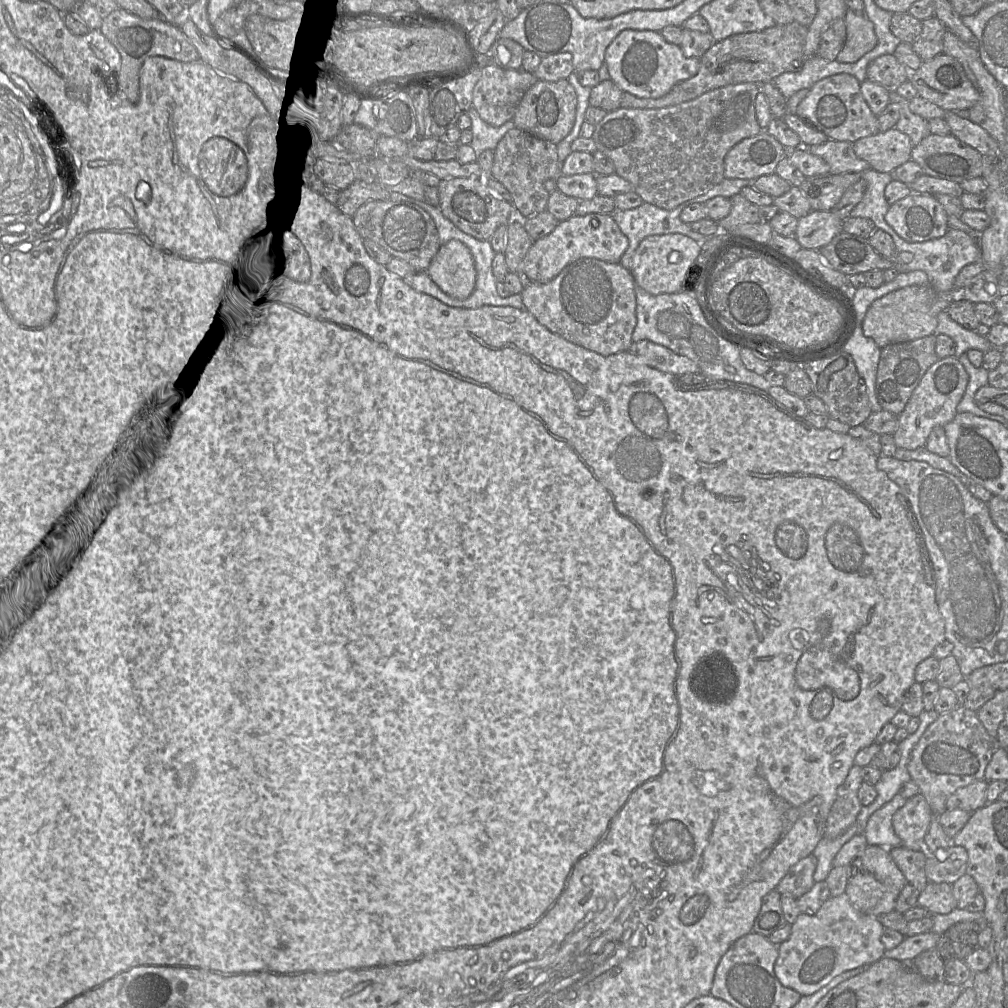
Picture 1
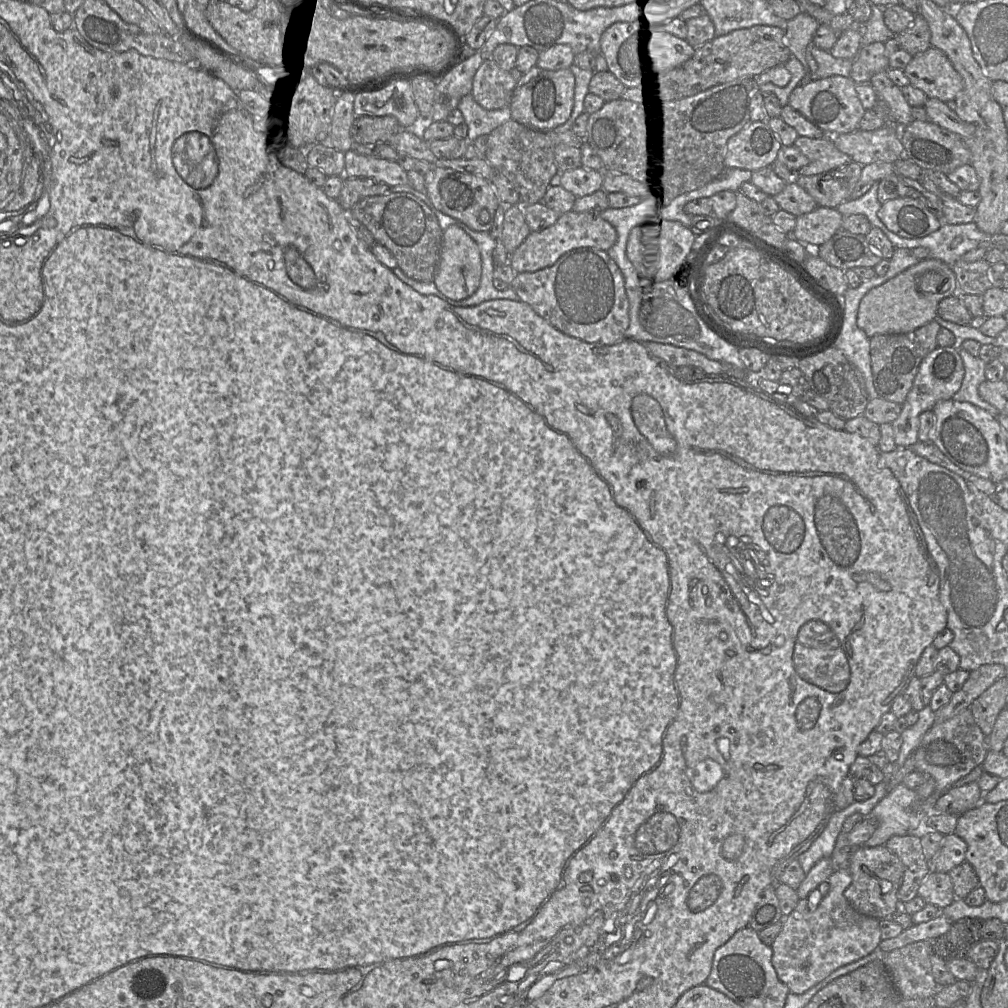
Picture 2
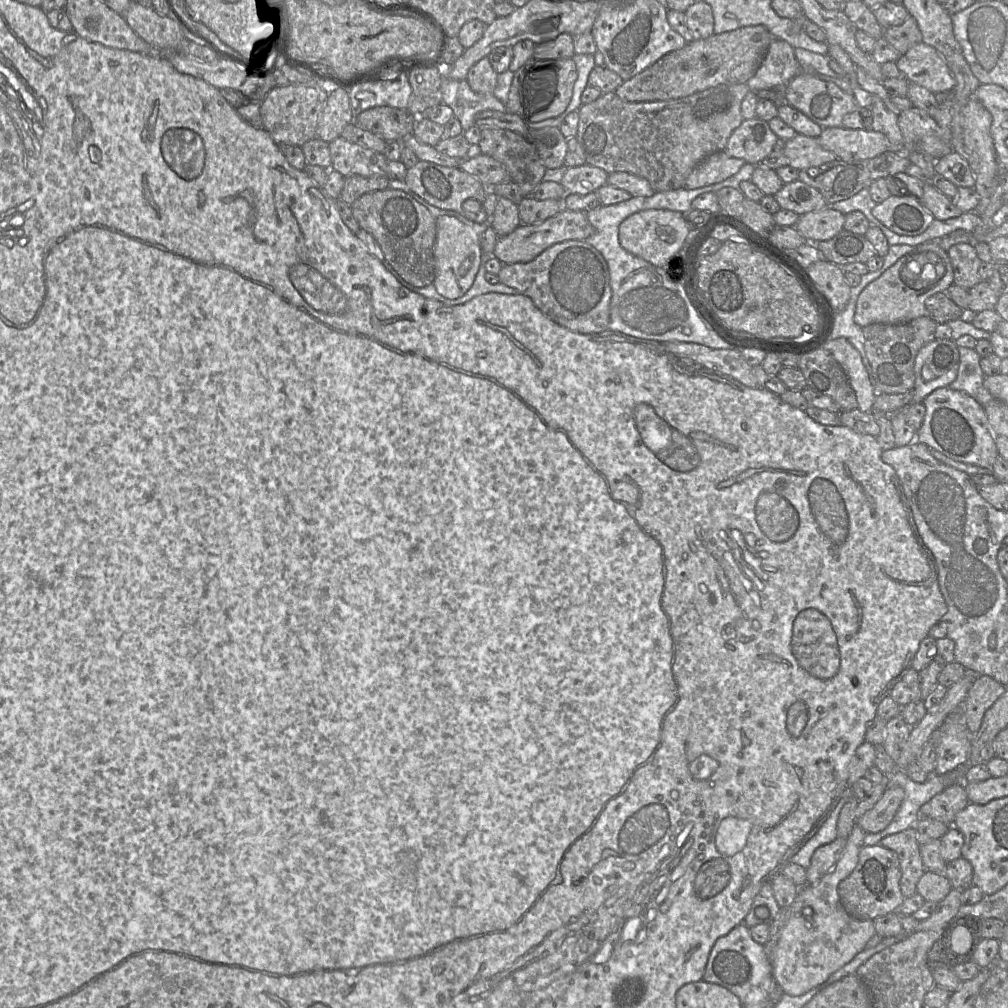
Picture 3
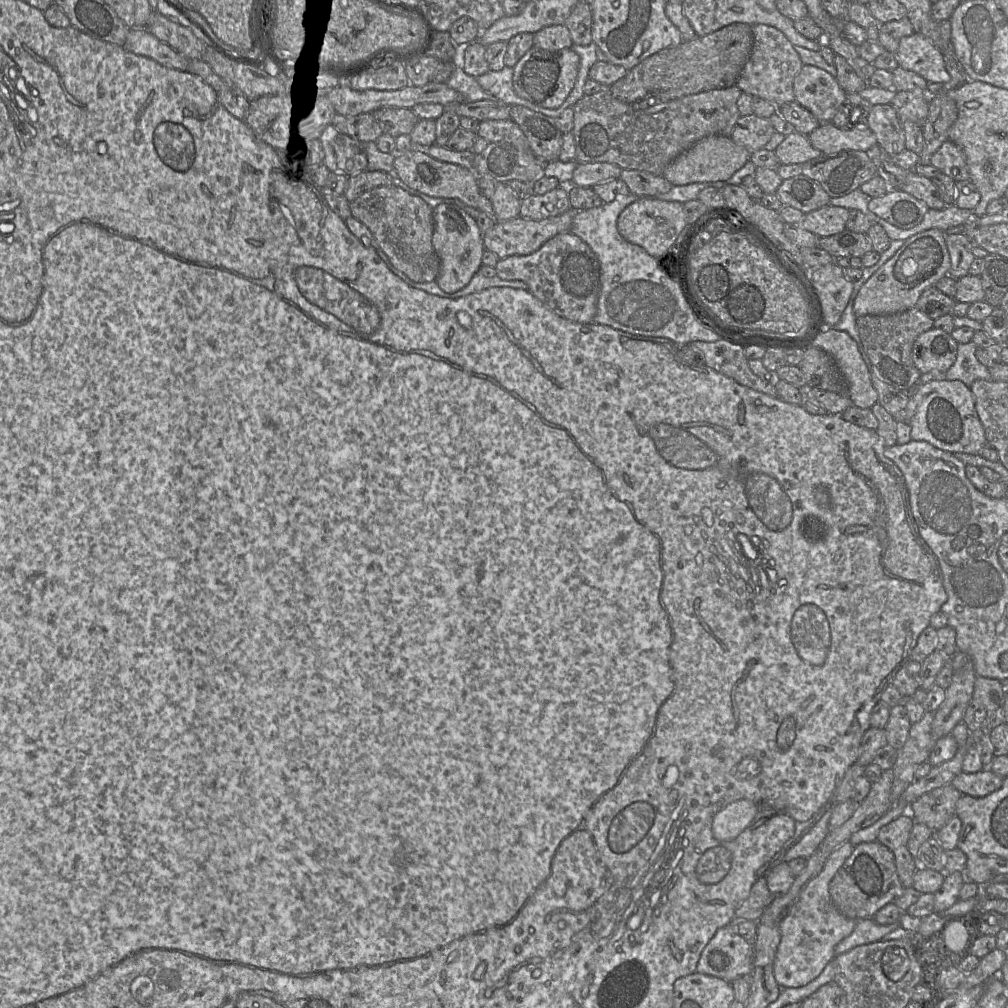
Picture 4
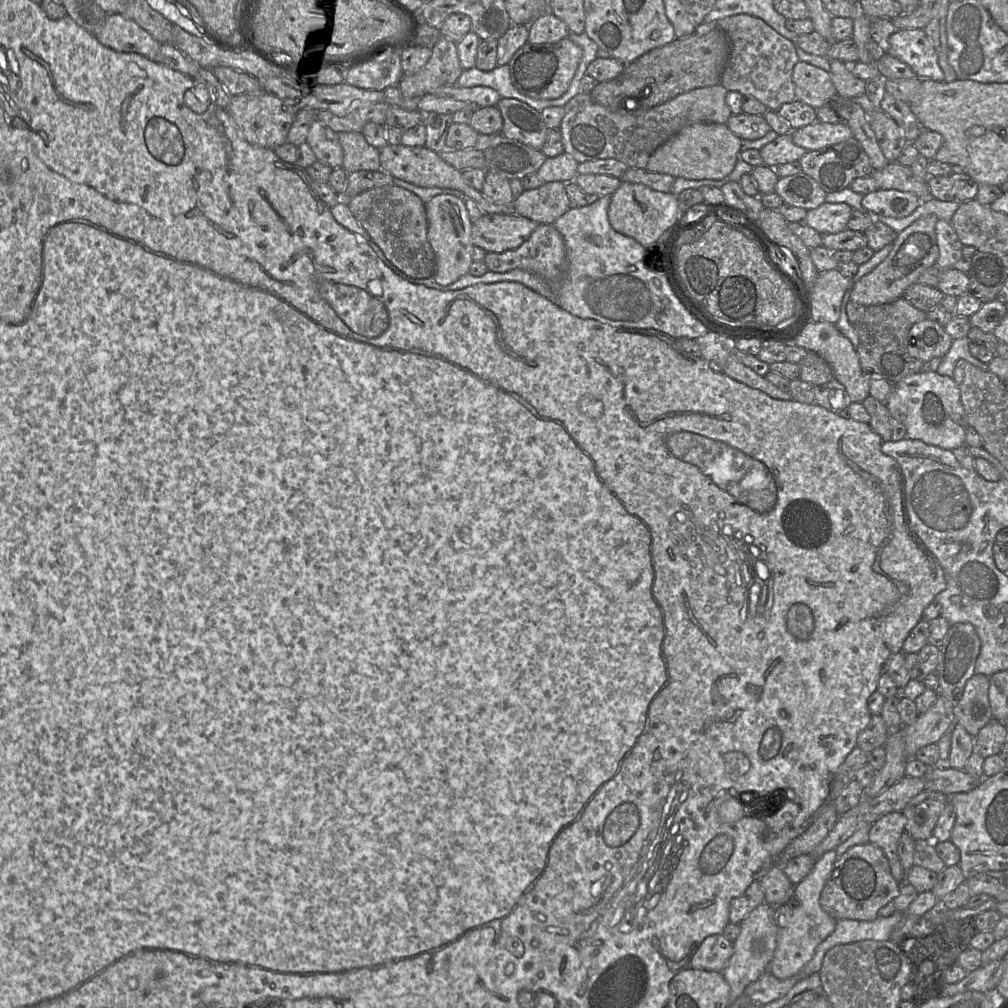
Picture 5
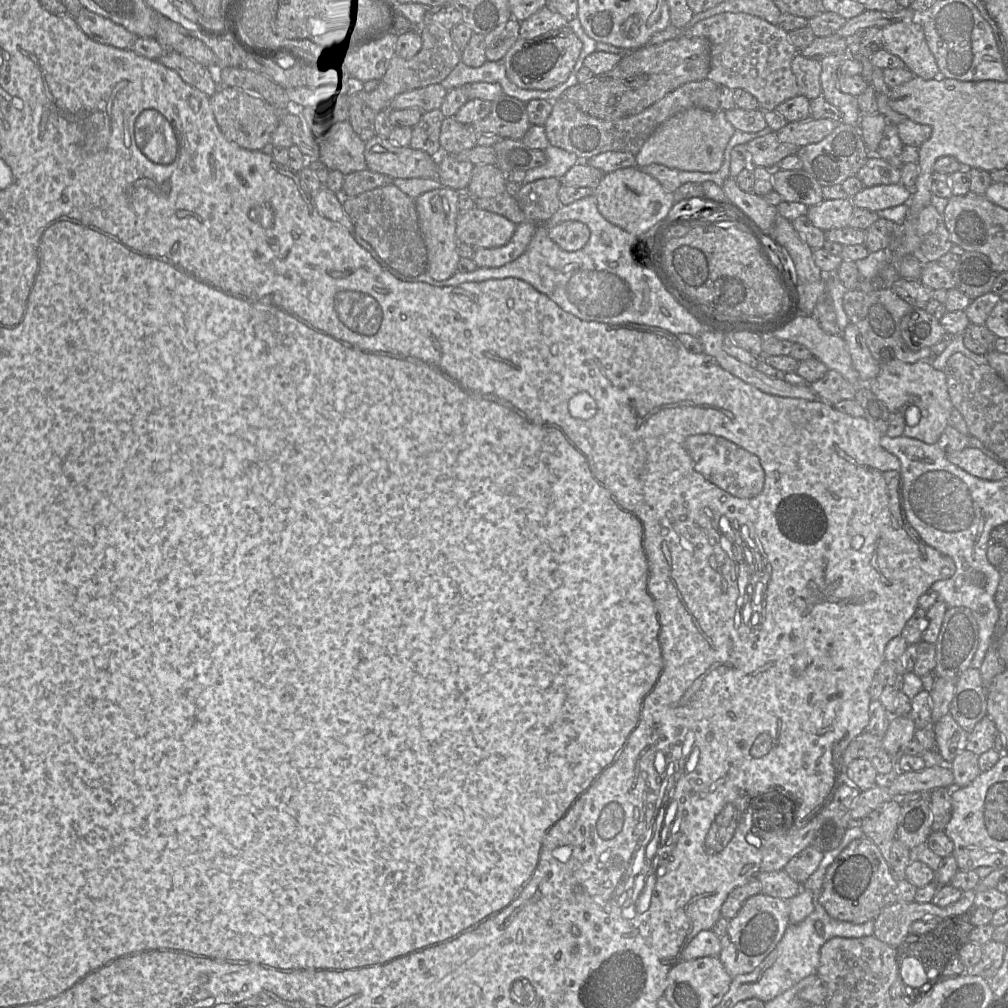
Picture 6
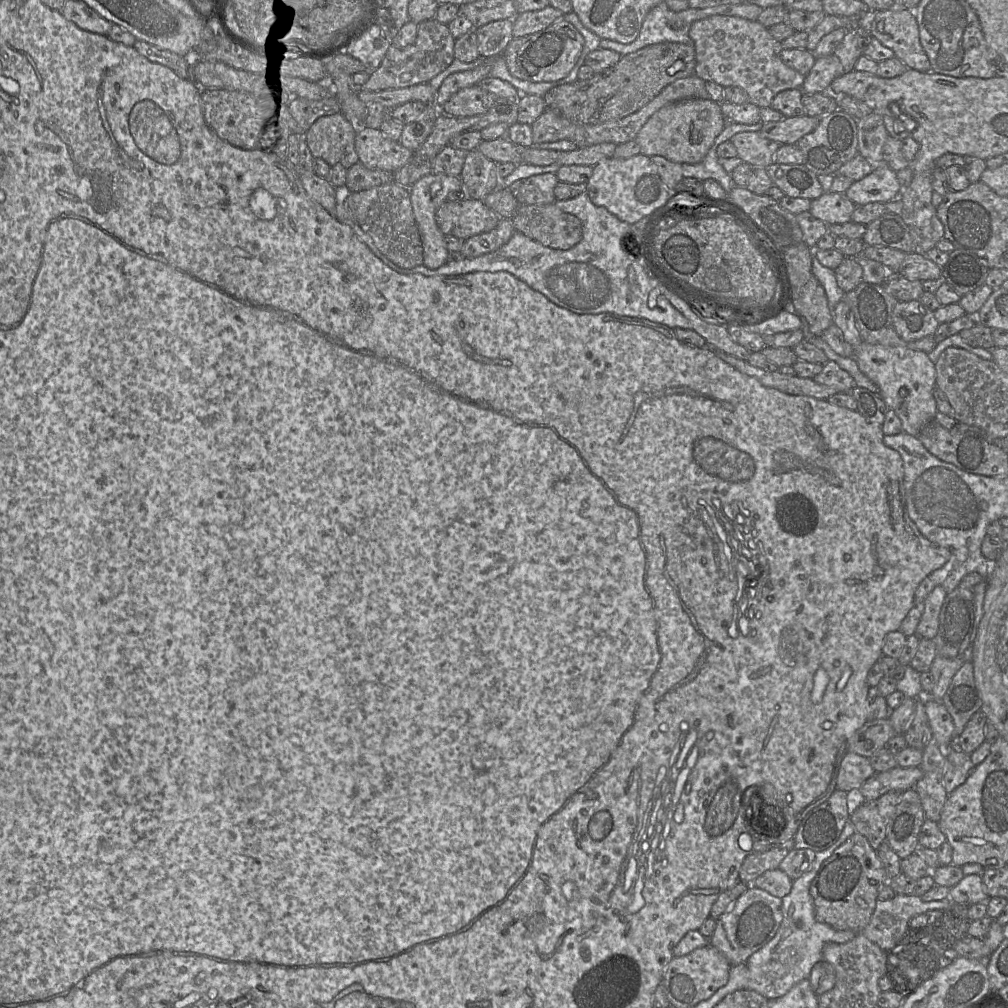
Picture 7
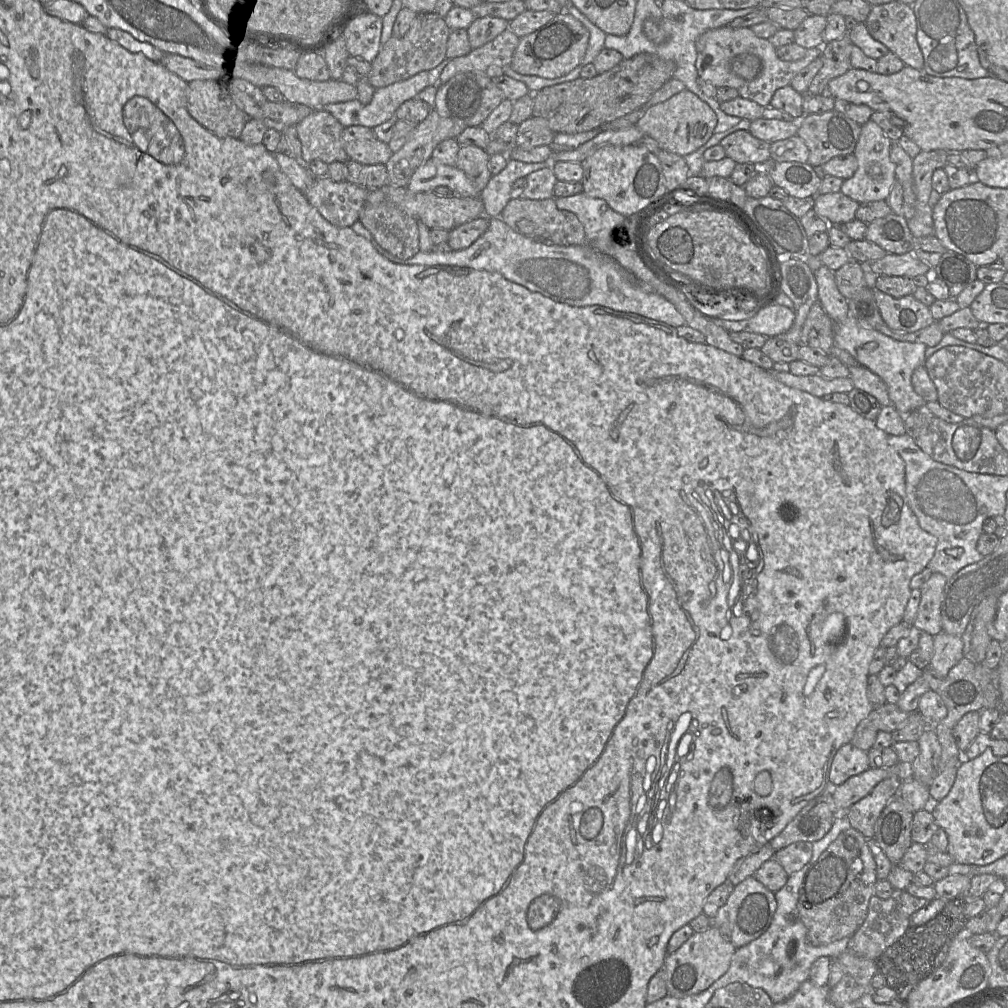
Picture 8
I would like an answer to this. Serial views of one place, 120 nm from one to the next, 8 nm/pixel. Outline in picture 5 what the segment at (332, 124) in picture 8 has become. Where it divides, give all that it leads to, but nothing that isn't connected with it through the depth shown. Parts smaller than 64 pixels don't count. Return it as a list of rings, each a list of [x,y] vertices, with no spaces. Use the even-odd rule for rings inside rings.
[[[360,132],[338,133],[338,141],[343,150],[342,168],[347,173],[381,169],[379,149],[368,144]]]

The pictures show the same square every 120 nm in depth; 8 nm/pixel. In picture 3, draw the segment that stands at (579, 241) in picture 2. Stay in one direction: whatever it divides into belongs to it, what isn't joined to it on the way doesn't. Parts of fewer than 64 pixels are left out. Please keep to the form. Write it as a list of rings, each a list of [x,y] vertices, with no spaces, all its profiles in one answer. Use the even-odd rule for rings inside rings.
[[[563,210],[537,225],[521,224],[512,233],[500,237],[494,249],[494,255],[503,264],[521,264],[535,260],[554,244],[570,240],[586,240],[594,233],[586,212]]]

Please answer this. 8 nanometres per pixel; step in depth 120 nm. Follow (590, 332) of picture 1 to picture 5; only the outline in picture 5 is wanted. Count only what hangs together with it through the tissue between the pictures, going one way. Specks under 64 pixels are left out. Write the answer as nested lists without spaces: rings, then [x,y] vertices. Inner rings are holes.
[[[539,224],[530,237],[518,248],[502,253],[488,252],[483,262],[486,264],[488,271],[491,272],[505,273],[513,269],[531,272],[545,281],[552,281],[558,289],[565,275],[567,263],[564,239],[553,224]]]

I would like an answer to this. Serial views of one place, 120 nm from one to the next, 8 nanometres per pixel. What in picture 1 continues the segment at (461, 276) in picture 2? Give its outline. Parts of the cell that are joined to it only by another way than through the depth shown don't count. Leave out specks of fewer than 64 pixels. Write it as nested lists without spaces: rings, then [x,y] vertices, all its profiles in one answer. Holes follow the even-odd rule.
[[[459,240],[441,245],[426,272],[444,292],[457,299],[469,297],[476,287],[473,255]]]

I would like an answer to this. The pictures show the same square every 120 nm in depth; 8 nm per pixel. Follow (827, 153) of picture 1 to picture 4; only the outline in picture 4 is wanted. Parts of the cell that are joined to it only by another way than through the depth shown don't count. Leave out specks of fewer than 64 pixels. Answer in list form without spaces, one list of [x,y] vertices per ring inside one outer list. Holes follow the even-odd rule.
[[[797,131],[785,136],[774,150],[780,164],[803,164],[823,155],[812,146],[807,136]]]

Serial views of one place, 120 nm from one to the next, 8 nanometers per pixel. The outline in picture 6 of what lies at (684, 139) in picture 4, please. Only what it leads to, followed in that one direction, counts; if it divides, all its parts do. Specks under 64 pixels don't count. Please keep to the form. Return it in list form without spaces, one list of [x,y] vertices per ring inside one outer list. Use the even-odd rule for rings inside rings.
[[[708,79],[688,82],[642,112],[611,121],[594,118],[582,112],[570,101],[557,100],[553,103],[552,112],[544,124],[545,133],[550,145],[576,154],[581,161],[587,161],[593,156],[608,151],[629,152],[636,156],[656,128],[671,116],[689,108],[721,110],[719,86],[722,85]]]

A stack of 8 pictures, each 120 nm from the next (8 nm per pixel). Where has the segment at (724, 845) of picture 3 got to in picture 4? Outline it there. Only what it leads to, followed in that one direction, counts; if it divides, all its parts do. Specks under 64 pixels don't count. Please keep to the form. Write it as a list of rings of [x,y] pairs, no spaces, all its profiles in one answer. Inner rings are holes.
[[[750,800],[729,803],[713,818],[713,836],[720,841],[734,840],[751,824],[756,813],[756,805]]]

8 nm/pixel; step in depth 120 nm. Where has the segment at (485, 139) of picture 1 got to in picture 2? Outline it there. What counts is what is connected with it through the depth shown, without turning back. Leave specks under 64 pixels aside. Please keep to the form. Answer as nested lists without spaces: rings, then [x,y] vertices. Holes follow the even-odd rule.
[[[471,93],[461,98],[457,109],[462,112],[464,123],[468,126],[466,139],[470,143],[481,135],[489,135],[495,128],[512,119],[509,106],[495,110],[484,109]]]

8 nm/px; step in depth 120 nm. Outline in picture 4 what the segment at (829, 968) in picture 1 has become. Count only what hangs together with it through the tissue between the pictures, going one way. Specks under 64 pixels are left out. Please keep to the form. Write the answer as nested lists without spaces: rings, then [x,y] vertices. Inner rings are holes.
[[[847,841],[833,850],[821,872],[807,884],[781,920],[780,942],[773,965],[775,980],[781,988],[801,987],[817,978],[834,959],[835,946],[853,932],[856,920],[842,915],[833,905],[829,893],[830,881],[853,849]]]

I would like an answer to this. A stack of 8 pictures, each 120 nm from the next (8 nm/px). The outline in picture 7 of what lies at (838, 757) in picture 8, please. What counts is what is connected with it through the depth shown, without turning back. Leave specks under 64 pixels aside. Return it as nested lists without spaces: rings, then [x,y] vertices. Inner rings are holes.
[[[847,751],[840,763],[836,787],[838,790],[856,794],[875,773],[867,757]]]

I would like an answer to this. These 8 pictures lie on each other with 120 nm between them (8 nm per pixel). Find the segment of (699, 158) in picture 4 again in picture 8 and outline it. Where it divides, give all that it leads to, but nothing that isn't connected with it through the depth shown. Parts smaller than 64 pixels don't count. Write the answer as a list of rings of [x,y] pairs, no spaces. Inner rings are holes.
[[[687,89],[650,107],[636,124],[645,136],[658,143],[661,150],[682,157],[703,146],[714,134],[716,125],[717,116],[711,107]]]

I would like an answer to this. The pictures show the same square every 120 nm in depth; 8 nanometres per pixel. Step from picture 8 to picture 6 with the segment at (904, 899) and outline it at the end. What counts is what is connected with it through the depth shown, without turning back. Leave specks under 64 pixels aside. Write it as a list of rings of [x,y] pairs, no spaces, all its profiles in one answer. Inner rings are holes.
[[[975,890],[962,893],[957,901],[945,907],[936,906],[931,902],[916,901],[910,903],[897,901],[890,906],[884,906],[874,920],[873,936],[894,948],[909,933],[910,925],[914,921],[929,916],[944,919],[974,909]]]

